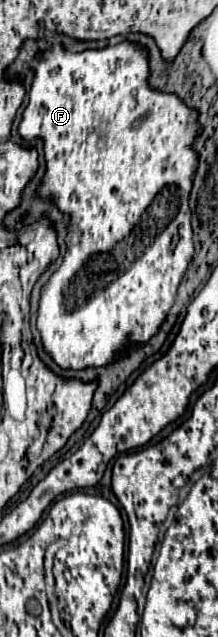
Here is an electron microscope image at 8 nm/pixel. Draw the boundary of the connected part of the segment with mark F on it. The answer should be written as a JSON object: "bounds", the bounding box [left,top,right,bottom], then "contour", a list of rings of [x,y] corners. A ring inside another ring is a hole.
{"bounds":[18,41,202,371],"contour":[[[122,41],[122,43],[116,43],[116,45],[108,45],[108,47],[104,47],[104,49],[86,49],[86,51],[80,51],[80,53],[68,53],[62,45],[56,45],[56,47],[52,47],[52,49],[46,49],[46,51],[40,51],[40,53],[36,53],[34,55],[34,61],[36,61],[36,67],[34,67],[34,79],[32,79],[32,85],[30,85],[30,91],[28,91],[28,105],[26,105],[26,109],[22,111],[22,121],[20,121],[20,125],[18,125],[18,133],[20,133],[20,137],[24,139],[24,141],[32,141],[32,139],[40,139],[42,143],[44,143],[44,161],[46,161],[46,173],[44,173],[44,179],[40,179],[40,183],[38,183],[38,187],[36,187],[36,193],[38,193],[38,197],[42,197],[42,199],[48,199],[48,197],[52,197],[52,203],[64,213],[64,215],[68,215],[68,219],[70,219],[70,223],[72,225],[76,225],[78,227],[78,233],[80,233],[80,237],[78,237],[78,243],[76,245],[68,245],[66,247],[66,251],[70,249],[70,257],[66,257],[64,255],[64,261],[60,263],[60,267],[50,275],[50,279],[42,285],[42,289],[40,289],[40,305],[38,305],[38,319],[36,319],[36,329],[38,329],[38,333],[40,333],[40,339],[42,339],[42,347],[44,347],[44,351],[54,359],[54,363],[56,365],[60,365],[60,369],[74,369],[74,371],[82,371],[82,369],[88,369],[88,367],[106,367],[106,365],[110,365],[110,363],[114,363],[116,359],[120,359],[120,357],[126,357],[128,355],[128,351],[130,351],[130,345],[132,345],[132,351],[138,347],[138,345],[146,345],[156,333],[158,333],[158,329],[162,327],[162,323],[164,323],[164,319],[166,319],[166,315],[168,315],[168,311],[172,309],[172,305],[174,305],[174,299],[176,299],[176,291],[178,291],[178,287],[180,287],[180,283],[182,283],[182,279],[184,279],[184,273],[186,273],[186,269],[188,269],[188,265],[190,265],[190,261],[192,261],[192,257],[194,257],[194,243],[192,243],[192,237],[194,237],[194,233],[192,233],[192,211],[190,211],[190,191],[192,191],[192,181],[194,181],[194,177],[196,177],[196,171],[198,171],[198,153],[194,151],[194,139],[196,139],[196,135],[200,135],[202,133],[202,127],[200,127],[200,123],[198,123],[198,117],[200,117],[200,113],[198,111],[194,111],[194,109],[190,109],[176,93],[164,93],[164,91],[158,91],[158,89],[154,89],[154,87],[150,87],[150,81],[148,81],[148,77],[150,77],[150,67],[148,67],[148,53],[140,47],[140,45],[136,45],[136,43],[132,43],[132,41]],[[94,129],[94,135],[98,135],[98,141],[94,143],[94,147],[86,147],[86,139],[91,140],[92,137],[88,138],[88,132],[92,133]]]}

